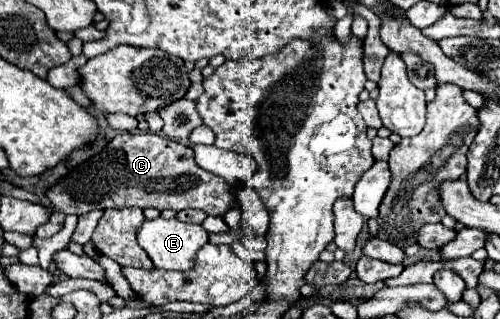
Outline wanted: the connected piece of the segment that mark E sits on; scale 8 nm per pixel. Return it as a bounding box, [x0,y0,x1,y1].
[136,217,208,271]

